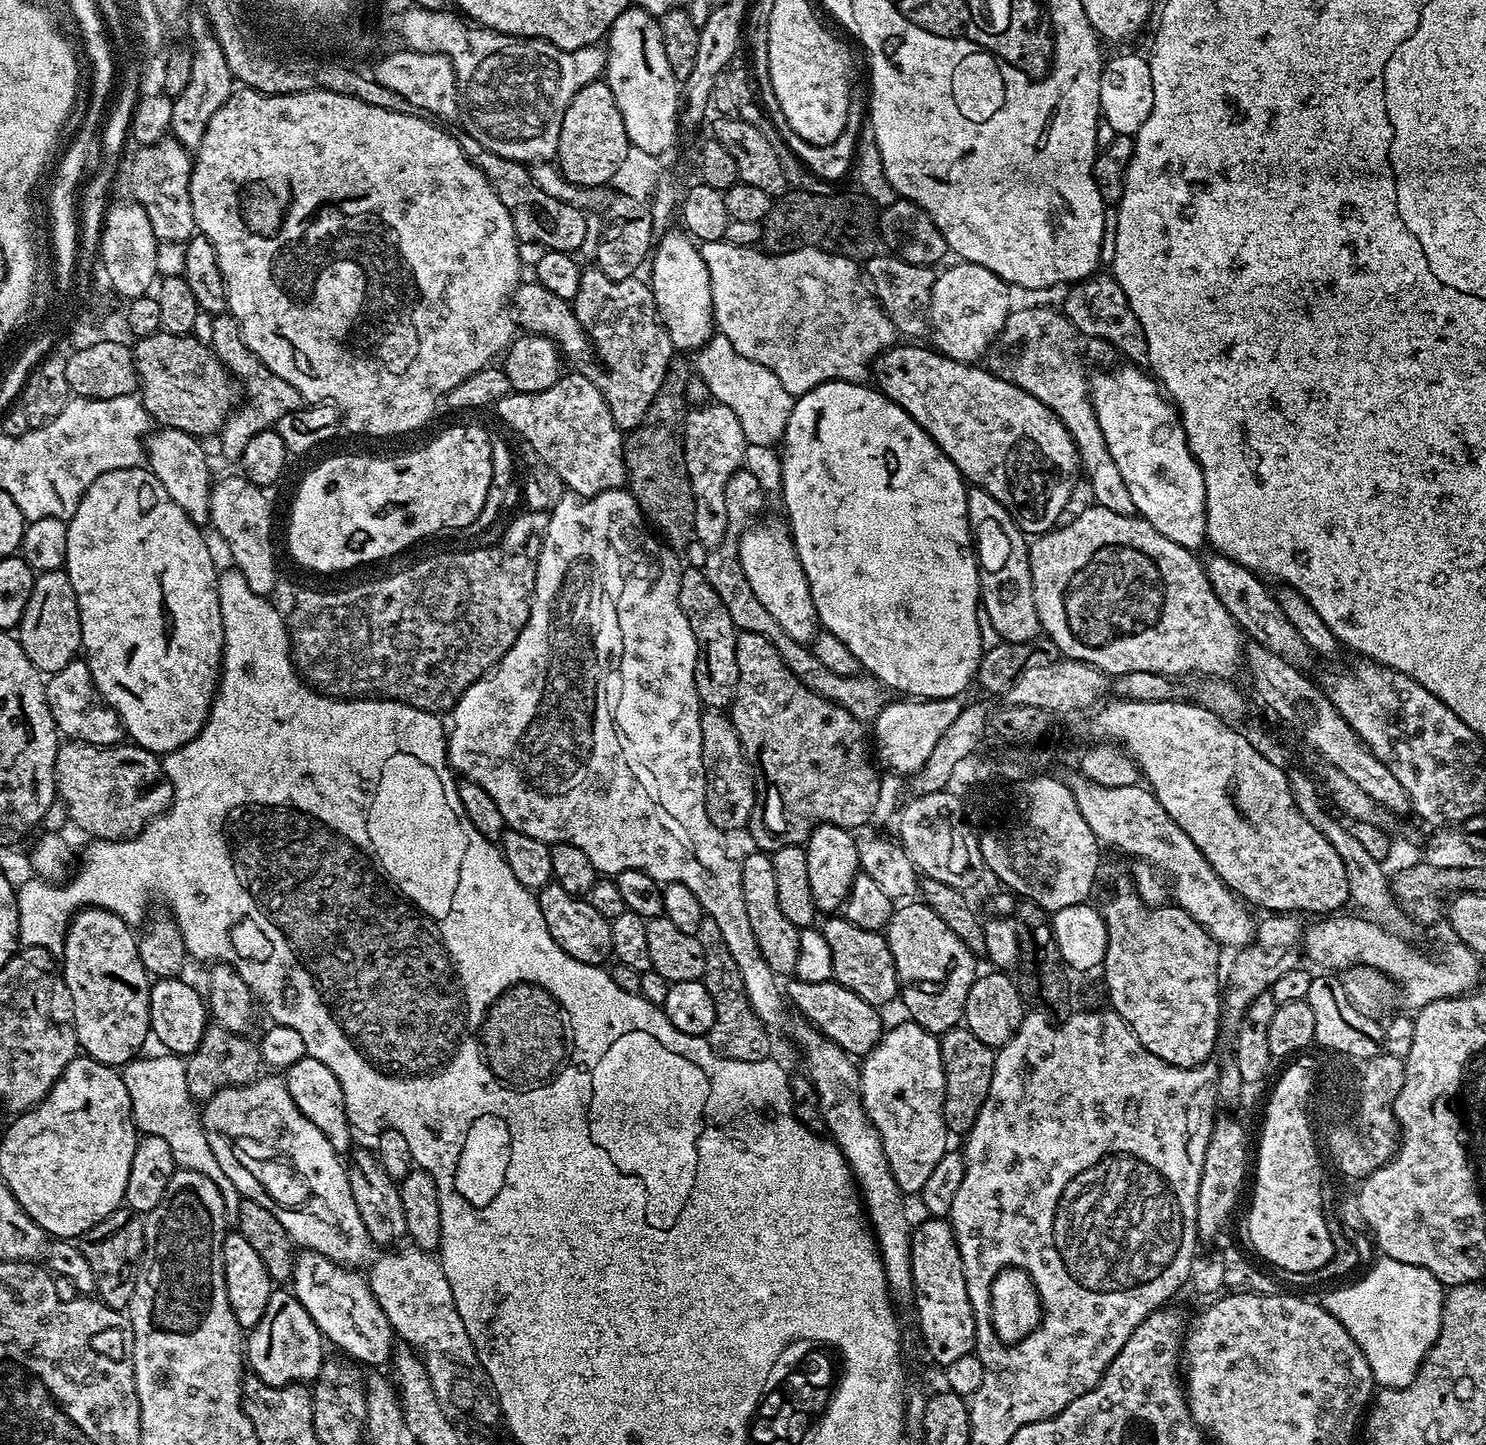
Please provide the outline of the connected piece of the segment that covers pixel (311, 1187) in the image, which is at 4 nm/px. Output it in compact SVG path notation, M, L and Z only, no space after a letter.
M264 1074L248 1084L220 1088L206 1101L202 1108L206 1142L210 1142L210 1150L214 1150L218 1162L222 1162L226 1178L234 1182L241 1197L266 1206L266 1210L286 1226L289 1236L301 1249L317 1252L336 1264L358 1266L356 1264L369 1259L370 1241L366 1226L362 1226L362 1214L358 1214L358 1206L354 1206L354 1194L350 1194L345 1161L340 1161L343 1160L341 1153L330 1146L326 1134L294 1106L294 1098L290 1098L283 1079L276 1074L268 1075L272 1076Z

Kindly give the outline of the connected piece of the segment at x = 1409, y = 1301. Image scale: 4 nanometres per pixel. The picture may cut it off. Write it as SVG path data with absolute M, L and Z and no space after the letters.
M1380 1258L1357 1284L1352 1284L1349 1288L1336 1288L1333 1292L1326 1293L1322 1297L1322 1303L1324 1309L1342 1324L1350 1338L1354 1338L1354 1342L1362 1350L1372 1371L1373 1381L1381 1389L1406 1388L1416 1377L1421 1362L1432 1348L1432 1343L1438 1338L1444 1294L1445 1289L1440 1279L1430 1274L1430 1270Z

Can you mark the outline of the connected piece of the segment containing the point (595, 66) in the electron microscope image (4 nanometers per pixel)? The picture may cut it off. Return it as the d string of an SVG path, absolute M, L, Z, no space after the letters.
M471 31L462 41L462 48L451 53L454 69L455 91L458 93L458 108L472 123L470 133L482 146L502 158L521 162L548 162L559 153L560 131L564 110L570 106L574 94L585 84L593 83L596 76L605 71L606 52L603 47L566 49L547 40L521 38L518 54L512 56L512 34L507 32Z

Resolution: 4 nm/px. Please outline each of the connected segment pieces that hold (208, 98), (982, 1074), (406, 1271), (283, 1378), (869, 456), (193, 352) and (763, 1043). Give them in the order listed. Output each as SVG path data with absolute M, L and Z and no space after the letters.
M203 11L192 13L187 17L188 32L192 35L190 47L193 52L193 68L190 70L190 80L180 96L173 99L173 114L171 131L175 133L181 144L189 150L199 149L202 142L202 134L214 118L214 114L222 105L231 98L234 91L234 79L227 66L226 55L222 46L213 35L212 25Z
M957 1026L939 1037L940 1053L944 1063L944 1121L949 1133L967 1134L978 1122L978 1110L990 1094L990 1078L994 1078L997 1049L974 1038L966 1026Z
M415 1246L401 1247L399 1250L384 1250L376 1261L371 1261L372 1269L366 1272L368 1286L377 1299L378 1306L385 1311L386 1318L395 1335L405 1340L412 1348L417 1348L424 1355L423 1367L431 1380L433 1390L441 1401L452 1399L456 1404L472 1404L472 1416L480 1424L500 1424L502 1413L499 1399L487 1387L479 1388L476 1383L482 1380L478 1354L474 1350L474 1342L470 1342L470 1334L466 1334L466 1326L456 1309L454 1294L450 1290L450 1282L446 1282L446 1274L442 1270L439 1259L431 1252L423 1252Z
M273 1290L270 1294L270 1302L266 1302L266 1314L262 1314L262 1318L256 1323L255 1328L251 1329L249 1336L252 1337L249 1340L247 1337L246 1340L247 1367L259 1376L262 1382L273 1384L276 1388L282 1388L286 1384L315 1381L326 1359L326 1353L324 1353L326 1340L292 1290Z
M828 380L826 383L818 385L817 388L810 389L810 391L804 393L803 396L793 403L792 413L788 419L788 425L784 428L782 441L783 468L781 470L781 482L783 484L782 497L784 496L784 508L788 511L786 523L791 531L792 540L796 543L796 553L802 562L802 570L808 579L810 594L816 607L816 619L822 625L823 631L842 638L842 642L846 642L846 650L850 650L850 654L854 654L854 658L858 658L861 669L867 675L876 677L885 689L891 690L893 688L896 692L905 692L903 694L905 697L923 698L926 700L959 697L963 694L962 692L967 690L968 683L973 683L976 680L976 669L980 667L980 658L986 651L984 647L984 633L982 631L982 605L980 603L980 566L976 563L976 550L972 532L968 529L968 507L966 506L968 488L966 487L966 481L960 475L960 471L954 466L954 462L950 462L950 458L946 458L944 451L928 437L926 430L922 430L922 426L918 426L918 422L914 422L914 418L910 418L910 414L906 414L906 410L902 410L902 406L898 406L893 400L887 400L875 387L869 386L867 388L868 386L867 383L853 382L851 380Z
M166 331L139 337L134 344L138 396L157 425L177 428L197 438L219 433L236 405L233 373L203 339Z
M704 919L698 933L702 942L702 954L706 954L706 970L703 982L710 998L714 1001L714 1026L710 1026L706 1037L708 1044L716 1056L734 1062L758 1062L769 1059L772 1040L769 1029L750 1006L750 998L746 994L746 986L742 982L742 974L738 962L730 955L726 941L722 939L722 930L718 930L718 922Z

